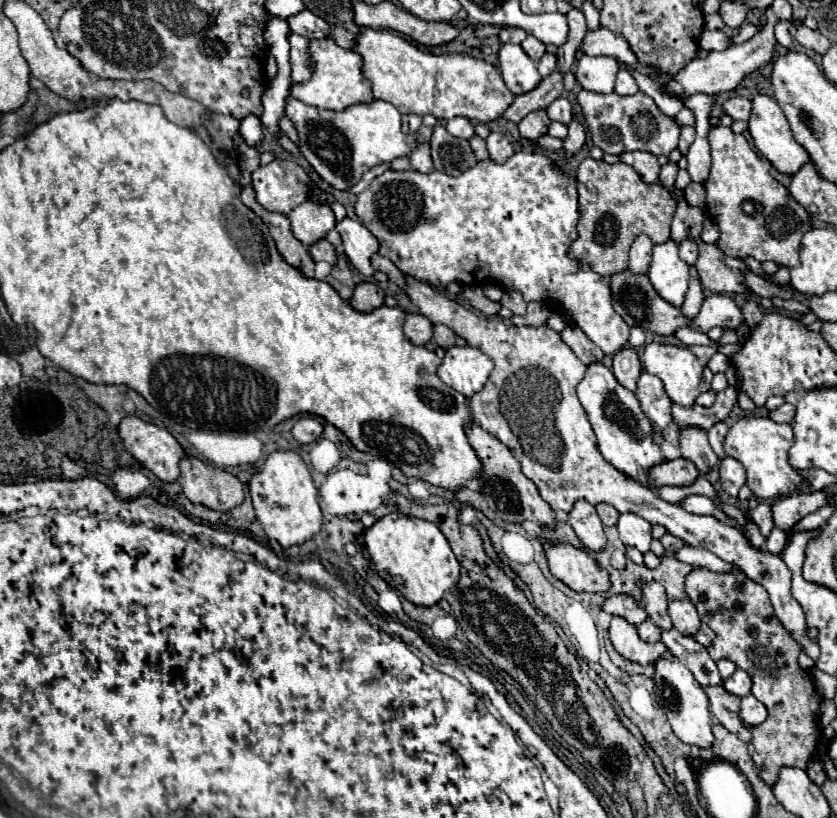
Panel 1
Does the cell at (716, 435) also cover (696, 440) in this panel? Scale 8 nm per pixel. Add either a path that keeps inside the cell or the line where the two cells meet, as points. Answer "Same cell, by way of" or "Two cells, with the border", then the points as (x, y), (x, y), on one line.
Two cells, with the border (707, 431), (707, 437), (710, 446), (712, 447), (712, 450), (714, 450), (716, 456), (718, 456), (720, 460)

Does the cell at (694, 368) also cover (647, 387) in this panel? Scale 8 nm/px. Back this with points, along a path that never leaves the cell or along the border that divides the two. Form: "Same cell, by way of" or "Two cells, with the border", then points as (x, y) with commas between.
Two cells, with the border (643, 370), (662, 380), (664, 390), (673, 403)

